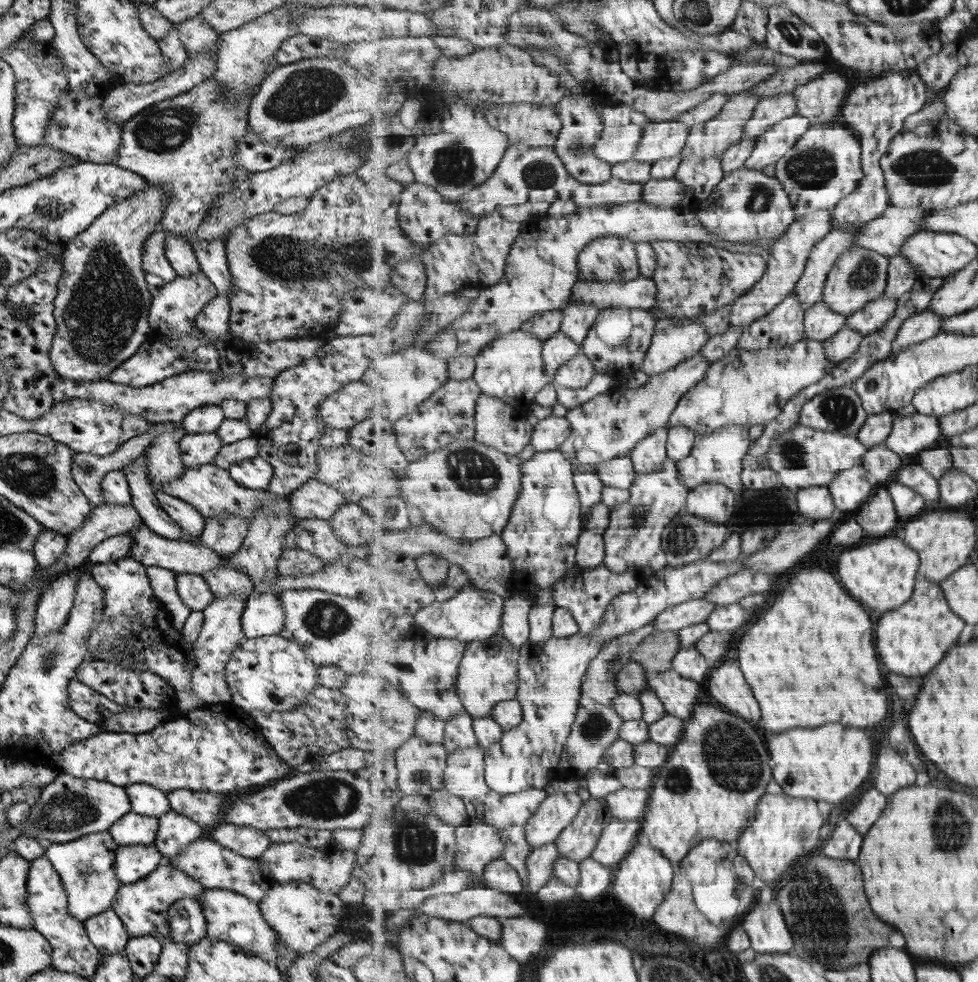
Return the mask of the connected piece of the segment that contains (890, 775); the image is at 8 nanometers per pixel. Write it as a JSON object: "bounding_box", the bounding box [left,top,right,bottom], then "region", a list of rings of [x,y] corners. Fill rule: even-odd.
{"bounding_box":[874,748,917,798],"region":[[[879,748],[877,772],[874,786],[886,794],[887,798],[895,795],[897,790],[915,784],[917,780],[915,768],[893,748]]]}

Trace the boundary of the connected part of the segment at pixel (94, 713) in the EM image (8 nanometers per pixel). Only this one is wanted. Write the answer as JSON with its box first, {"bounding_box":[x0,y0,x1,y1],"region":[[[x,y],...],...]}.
{"bounding_box":[67,680,124,723],"region":[[[75,680],[69,682],[67,694],[69,710],[79,718],[91,723],[105,719],[124,708],[123,705],[110,702],[102,694]]]}

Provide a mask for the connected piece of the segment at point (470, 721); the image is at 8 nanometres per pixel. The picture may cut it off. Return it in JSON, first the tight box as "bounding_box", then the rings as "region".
{"bounding_box":[444,711,479,754],"region":[[[467,711],[455,714],[446,722],[444,746],[448,754],[453,754],[455,750],[479,746],[474,731],[474,718]]]}

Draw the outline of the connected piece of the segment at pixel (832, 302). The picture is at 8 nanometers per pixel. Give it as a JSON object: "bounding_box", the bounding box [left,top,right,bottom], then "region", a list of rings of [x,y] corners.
{"bounding_box":[822,247,890,317],"region":[[[865,247],[850,248],[838,258],[828,275],[822,300],[831,310],[848,317],[886,294],[889,270],[890,258],[887,255]]]}

